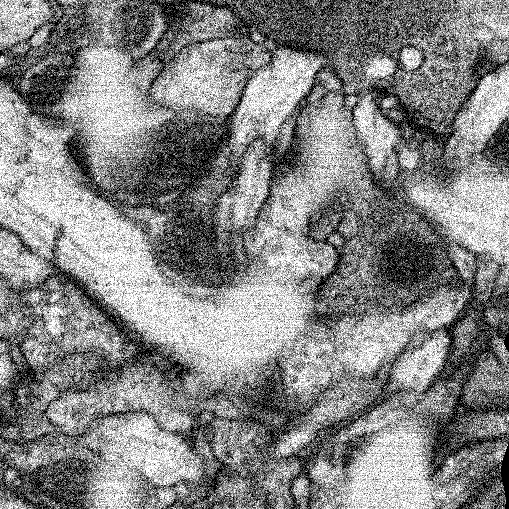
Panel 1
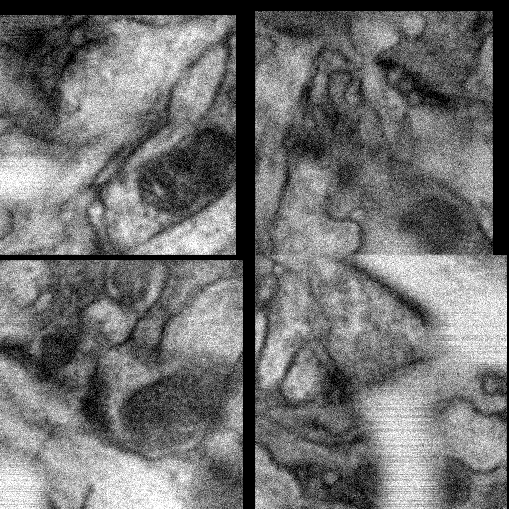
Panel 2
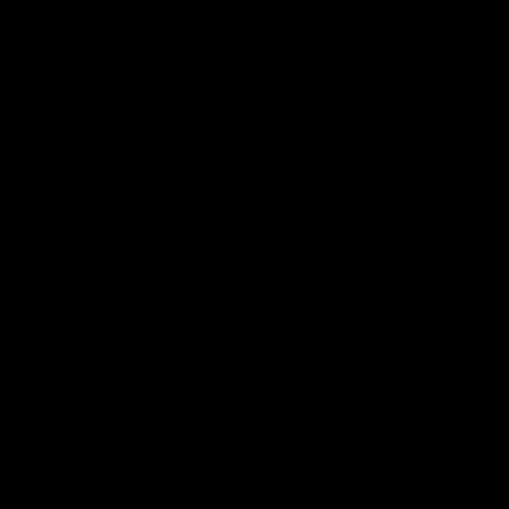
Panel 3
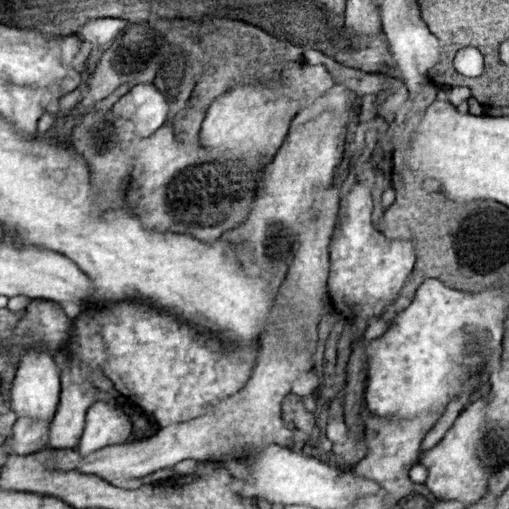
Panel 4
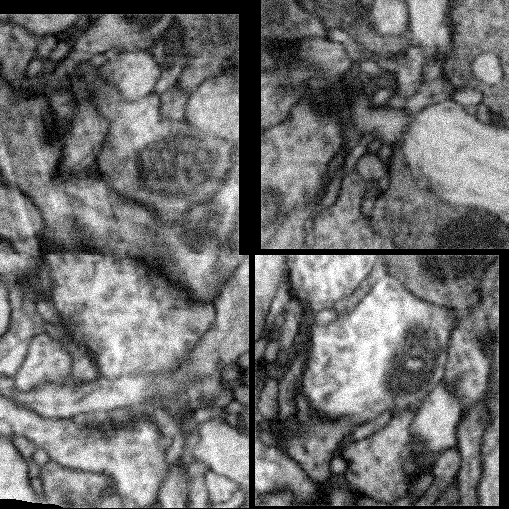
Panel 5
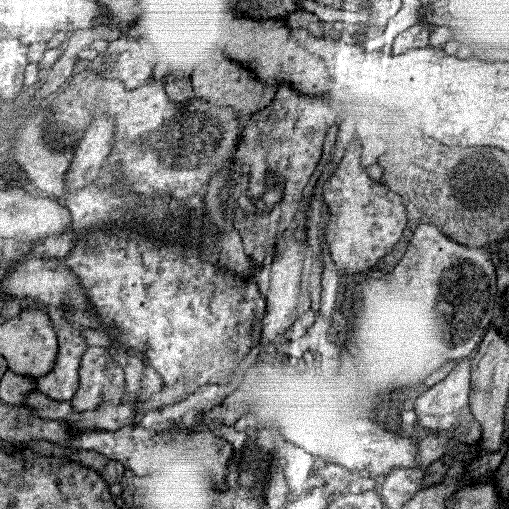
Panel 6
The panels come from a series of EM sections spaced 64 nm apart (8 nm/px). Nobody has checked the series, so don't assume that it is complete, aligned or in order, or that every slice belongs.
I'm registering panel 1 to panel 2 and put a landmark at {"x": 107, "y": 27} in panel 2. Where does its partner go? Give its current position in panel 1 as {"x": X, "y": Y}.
{"x": 333, "y": 302}

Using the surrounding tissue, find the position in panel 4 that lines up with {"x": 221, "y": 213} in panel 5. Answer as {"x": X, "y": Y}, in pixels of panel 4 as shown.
{"x": 254, "y": 231}

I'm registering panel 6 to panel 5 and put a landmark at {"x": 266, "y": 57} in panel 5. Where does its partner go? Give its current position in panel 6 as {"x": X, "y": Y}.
{"x": 243, "y": 38}

